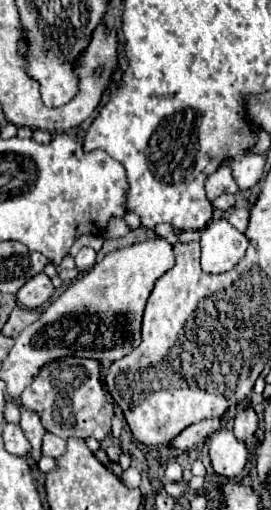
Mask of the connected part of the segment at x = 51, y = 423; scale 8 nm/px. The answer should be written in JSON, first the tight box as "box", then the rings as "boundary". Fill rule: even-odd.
{"box":[20,358,114,442],"boundary":[[[58,358],[46,364],[34,382],[20,396],[22,406],[36,410],[42,418],[46,432],[60,438],[96,438],[102,442],[110,434],[110,422],[114,418],[114,408],[108,402],[102,382],[100,382],[100,362],[84,358]]]}

